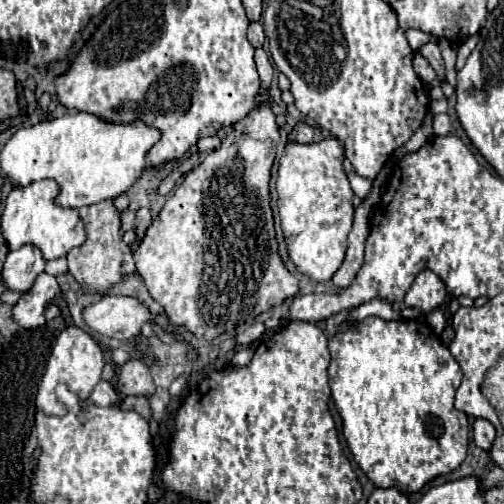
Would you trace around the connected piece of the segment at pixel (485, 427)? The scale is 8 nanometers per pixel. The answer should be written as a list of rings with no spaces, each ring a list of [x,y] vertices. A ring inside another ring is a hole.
[[[475,420],[475,426],[473,426],[473,440],[479,448],[483,450],[491,450],[493,446],[493,440],[495,440],[495,428],[489,420]]]

